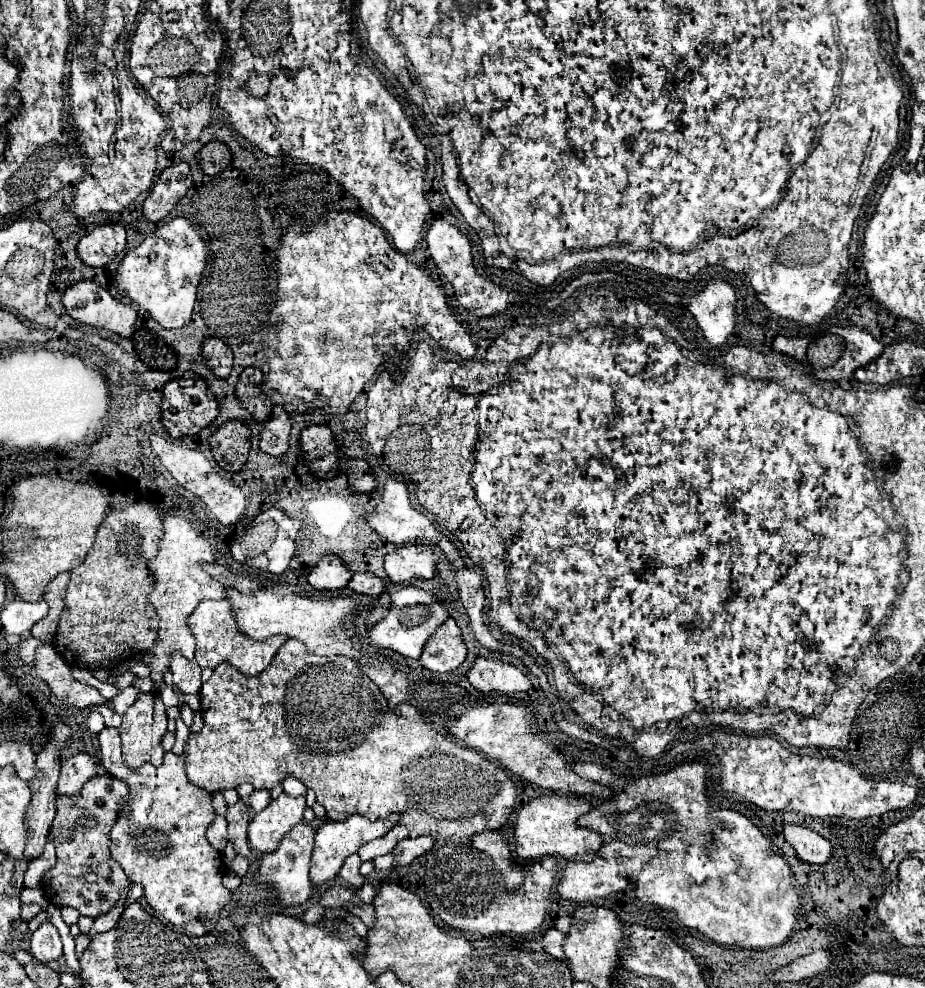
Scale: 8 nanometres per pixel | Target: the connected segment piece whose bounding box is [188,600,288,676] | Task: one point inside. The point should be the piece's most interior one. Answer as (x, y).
(213, 623)

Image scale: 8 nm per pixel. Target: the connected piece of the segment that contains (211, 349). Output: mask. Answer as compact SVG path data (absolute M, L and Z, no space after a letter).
M216 336L206 338L204 344L202 344L202 354L204 354L206 366L210 366L218 378L228 378L230 376L234 354L232 354L228 344L224 344Z

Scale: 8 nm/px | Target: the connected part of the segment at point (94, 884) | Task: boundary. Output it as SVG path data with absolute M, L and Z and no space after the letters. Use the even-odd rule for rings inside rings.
M108 774L88 780L88 784L84 784L76 796L58 796L56 820L52 824L58 856L54 868L42 876L42 890L52 904L72 906L82 916L90 918L108 912L116 904L120 892L128 884L128 878L120 864L116 864L116 860L110 856L110 830L116 824L120 810L128 804L128 798L130 788L124 786L122 780L116 780ZM82 814L88 816L82 818Z

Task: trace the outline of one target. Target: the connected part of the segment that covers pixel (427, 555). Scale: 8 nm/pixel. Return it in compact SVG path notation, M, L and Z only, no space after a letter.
M404 546L384 558L384 570L394 584L408 584L416 578L432 578L436 574L436 556L430 548Z

